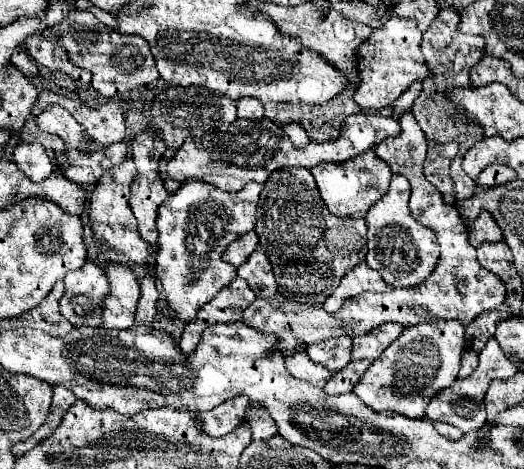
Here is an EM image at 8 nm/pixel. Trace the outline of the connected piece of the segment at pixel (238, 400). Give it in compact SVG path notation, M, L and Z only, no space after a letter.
M235 397L225 401L223 405L207 411L207 413L197 413L195 421L199 421L203 433L207 433L209 437L223 437L227 433L231 433L235 427L239 427L245 409L247 409L249 401L247 397Z

